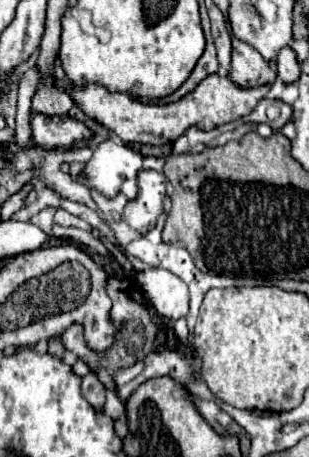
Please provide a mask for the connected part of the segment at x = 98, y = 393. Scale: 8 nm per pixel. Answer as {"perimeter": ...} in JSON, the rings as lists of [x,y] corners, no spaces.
{"perimeter":[[[88,373],[86,377],[82,377],[82,395],[86,397],[86,401],[88,401],[94,409],[102,411],[102,405],[104,405],[104,401],[106,401],[106,389],[104,389],[104,385],[100,383],[100,379],[96,377],[96,373]]]}

